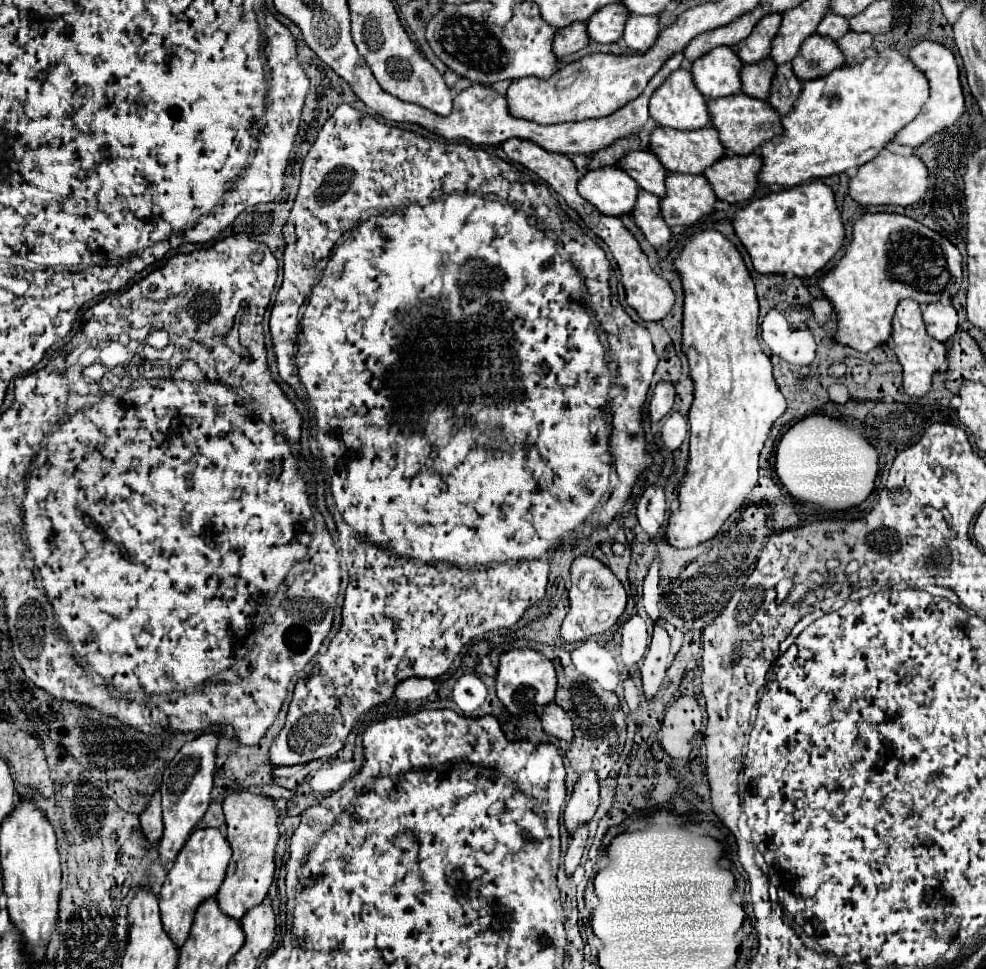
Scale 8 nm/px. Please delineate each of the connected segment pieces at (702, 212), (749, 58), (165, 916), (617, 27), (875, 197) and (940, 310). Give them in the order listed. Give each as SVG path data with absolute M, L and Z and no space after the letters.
M666 174L666 194L660 198L668 226L692 226L714 212L714 192L702 174Z
M766 14L758 22L758 26L754 26L752 34L740 42L740 46L736 48L736 54L742 58L744 64L756 64L756 62L768 58L770 42L778 32L780 22L782 22L780 14Z
M202 828L194 830L188 838L186 846L176 856L170 872L166 874L166 882L160 892L160 914L162 914L162 926L166 934L176 942L176 948L182 948L190 926L194 922L194 910L200 906L202 900L214 898L224 882L224 872L230 862L232 850L228 840L220 834L218 828Z
M620 2L604 6L602 10L596 10L590 16L590 20L586 20L586 30L590 34L590 40L600 42L600 44L616 42L622 36L628 14L630 12Z
M880 150L874 160L866 162L858 168L856 176L850 178L848 196L866 206L880 206L880 204L916 204L928 188L928 170L916 156L900 156L890 150Z
M932 302L930 306L924 306L922 318L928 334L940 342L948 342L948 338L952 338L958 330L958 314L952 304Z

